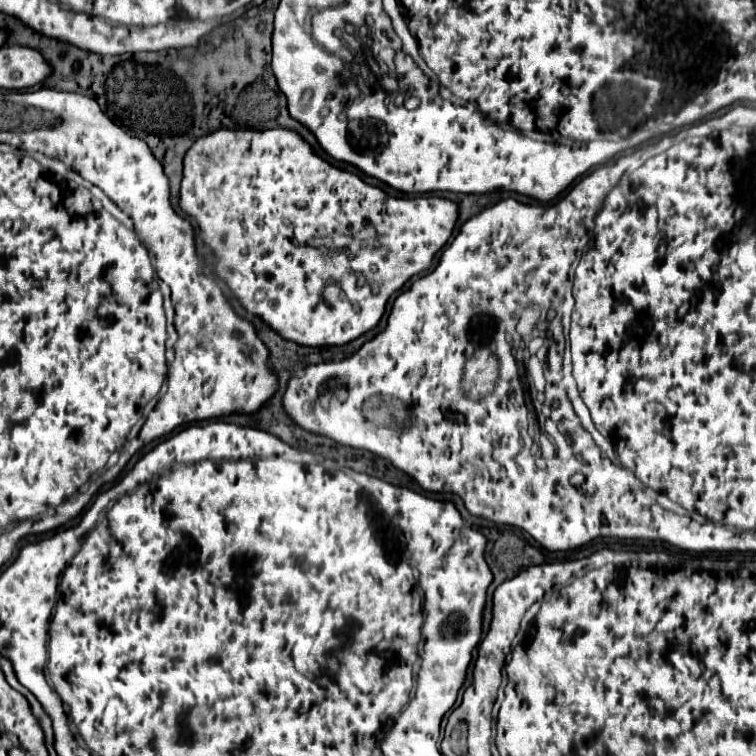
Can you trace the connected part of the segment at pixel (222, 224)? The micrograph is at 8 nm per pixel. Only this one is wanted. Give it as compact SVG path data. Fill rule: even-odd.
M219 129L215 133L209 133L205 137L199 137L193 147L187 151L183 161L183 181L181 181L181 209L195 219L201 239L205 245L209 245L217 255L217 275L229 285L233 295L241 301L241 305L253 313L259 315L273 331L277 331L283 339L295 341L299 345L319 347L319 345L343 345L349 343L369 329L373 329L379 319L385 313L387 299L391 293L399 291L409 279L426 271L432 265L437 251L447 243L447 239L453 233L453 225L457 221L459 209L453 201L441 199L441 197L391 197L379 187L373 187L365 181L361 181L357 175L341 171L321 157L317 157L311 147L289 129L267 129L267 131L243 131L243 129ZM369 247L379 249L379 261L369 261L367 255L363 259L363 251Z

